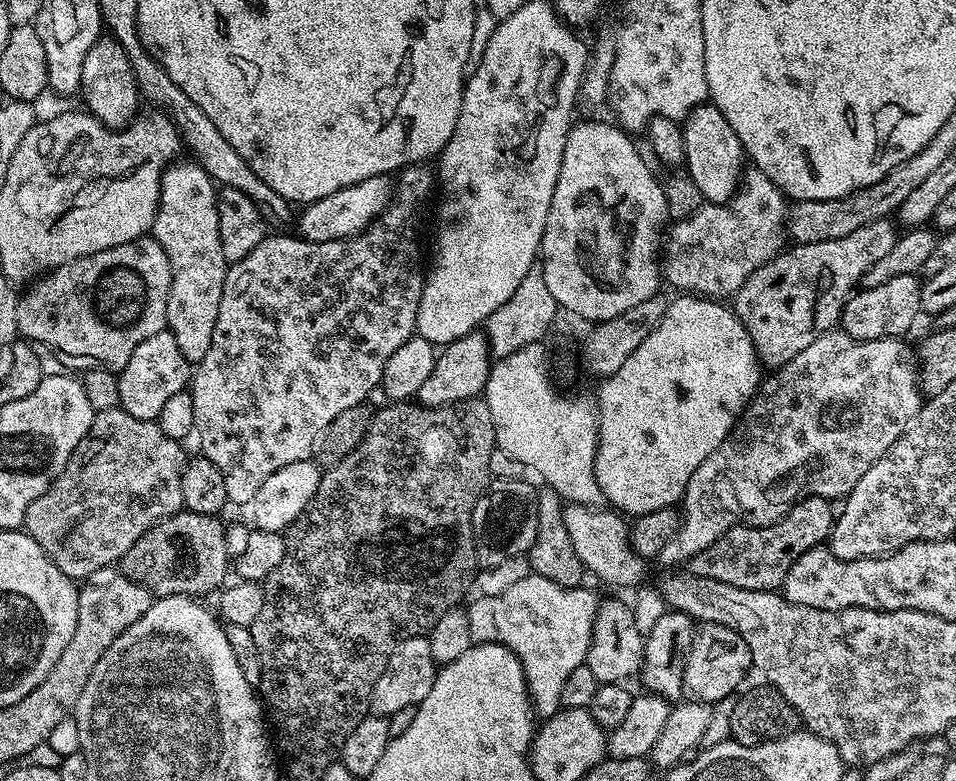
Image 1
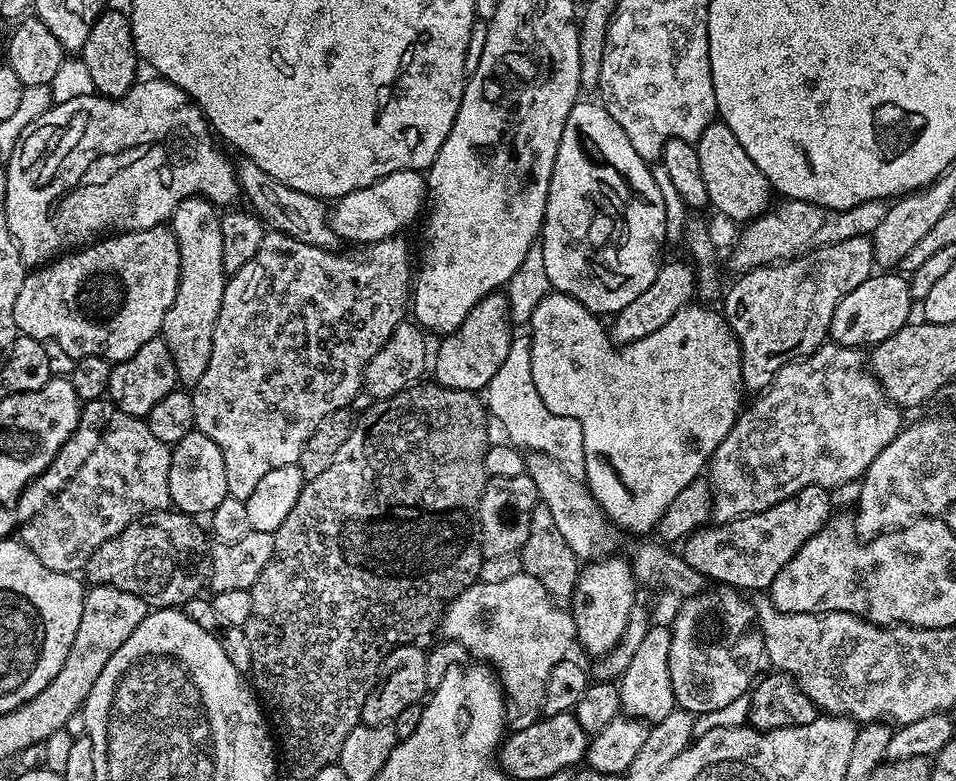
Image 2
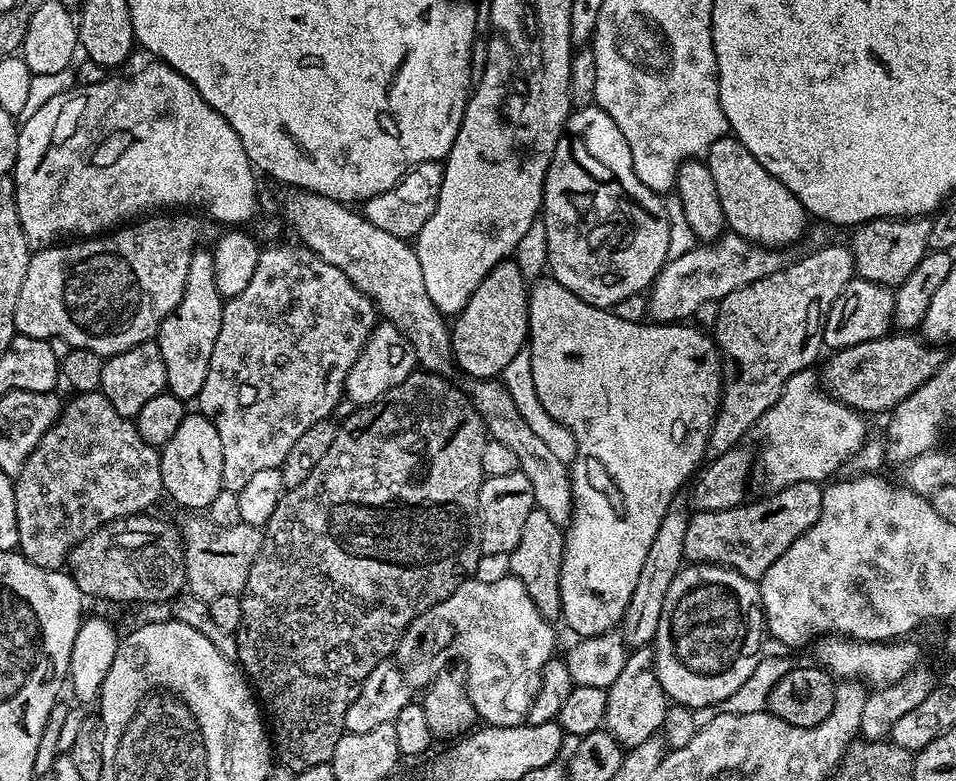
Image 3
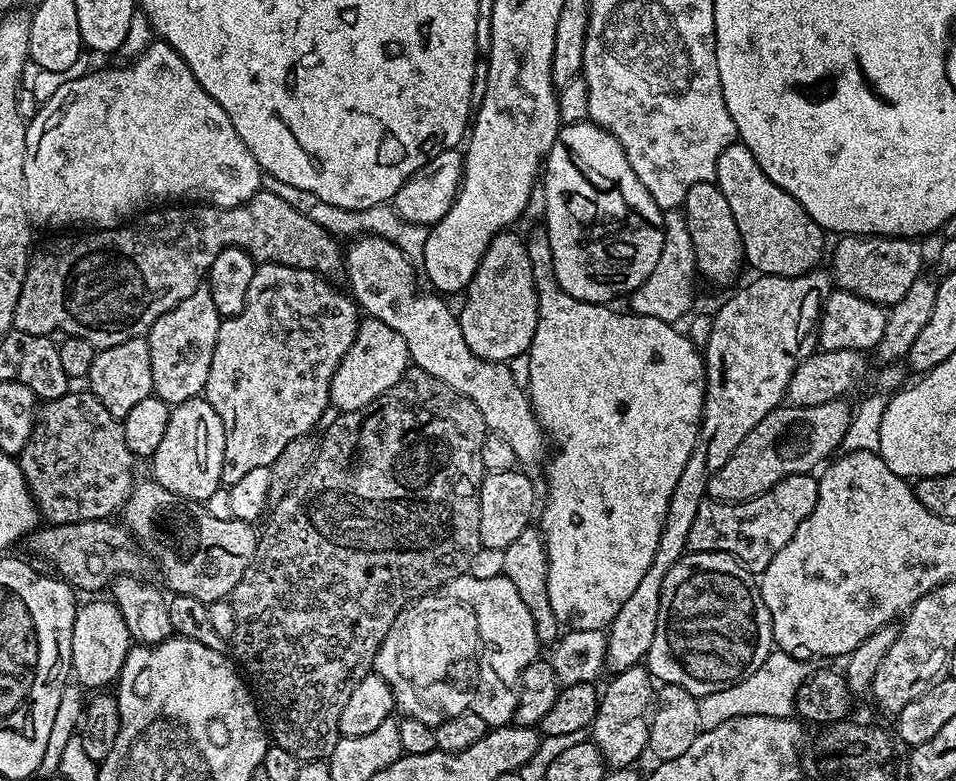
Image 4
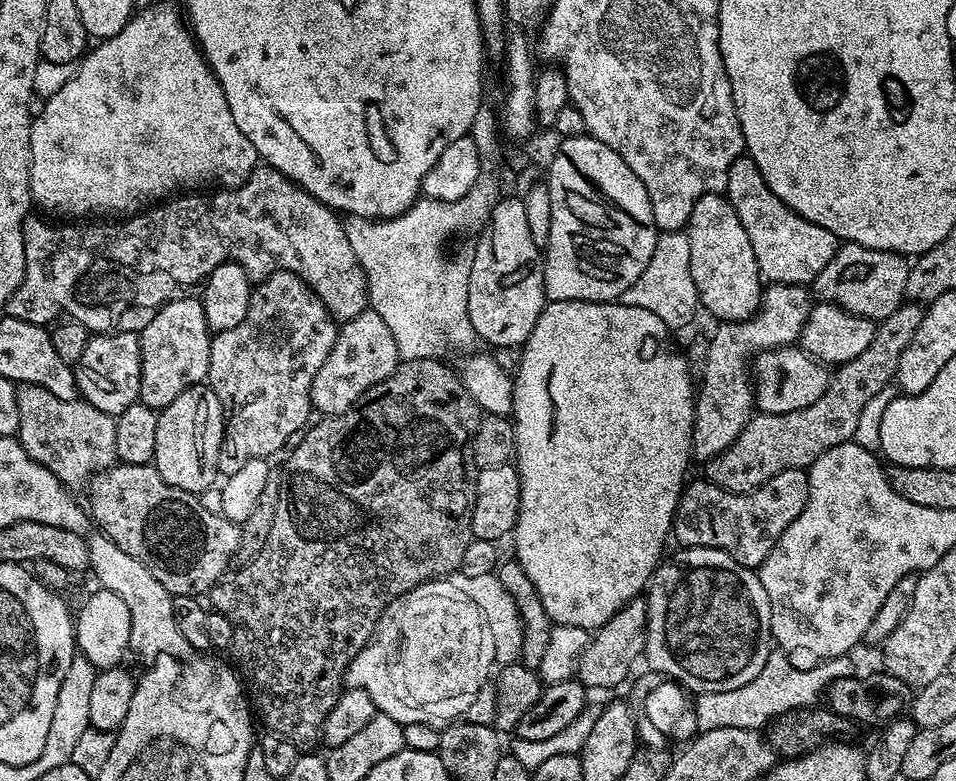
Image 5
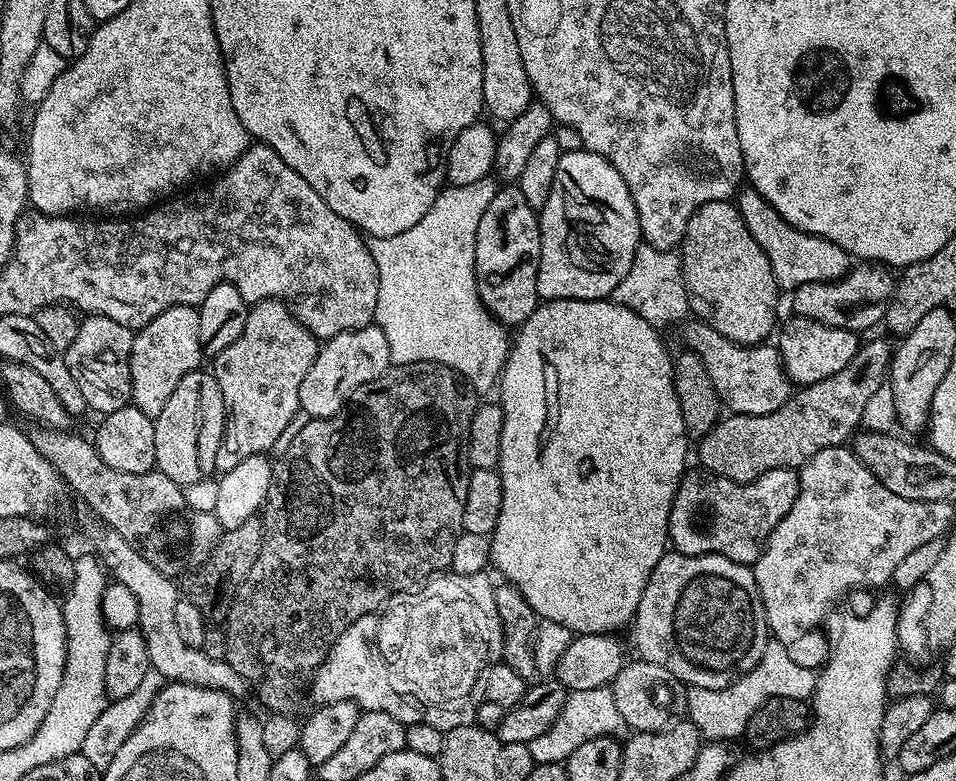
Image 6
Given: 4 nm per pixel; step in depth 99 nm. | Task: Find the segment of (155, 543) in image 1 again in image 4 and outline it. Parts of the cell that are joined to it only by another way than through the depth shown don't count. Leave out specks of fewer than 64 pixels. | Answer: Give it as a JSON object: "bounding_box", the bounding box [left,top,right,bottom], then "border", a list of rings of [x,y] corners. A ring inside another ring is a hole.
{"bounding_box":[26,519,141,594],"border":[[[107,519],[40,526],[27,537],[26,544],[32,547],[34,555],[53,564],[55,571],[73,589],[96,594],[99,588],[107,589],[117,576],[139,573],[141,549],[127,528],[112,523],[116,522]]]}

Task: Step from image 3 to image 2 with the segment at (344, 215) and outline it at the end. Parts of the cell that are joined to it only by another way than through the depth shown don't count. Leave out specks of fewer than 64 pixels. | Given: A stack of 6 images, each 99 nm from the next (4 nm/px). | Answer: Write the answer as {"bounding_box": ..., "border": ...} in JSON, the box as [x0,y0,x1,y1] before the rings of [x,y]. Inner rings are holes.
{"bounding_box":[235,158,338,250],"border":[[[240,158],[235,161],[235,166],[243,199],[252,203],[249,204],[251,211],[255,212],[269,229],[286,234],[298,242],[306,242],[310,246],[329,250],[337,247],[338,237],[326,215],[325,201],[319,196],[302,194],[302,190],[294,190],[278,182],[278,178],[270,178],[270,174],[266,174],[266,170],[262,170],[255,162]]]}

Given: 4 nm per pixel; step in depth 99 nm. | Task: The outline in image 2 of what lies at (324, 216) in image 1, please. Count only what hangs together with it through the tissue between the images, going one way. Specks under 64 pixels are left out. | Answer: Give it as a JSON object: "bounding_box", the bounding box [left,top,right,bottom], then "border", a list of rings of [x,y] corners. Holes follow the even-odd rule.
{"bounding_box":[330,168,425,246],"border":[[[415,168],[398,170],[394,174],[386,174],[386,178],[370,186],[362,186],[362,190],[354,190],[340,197],[331,205],[330,223],[334,234],[341,241],[353,240],[356,244],[367,246],[401,235],[405,231],[403,228],[414,223],[416,215],[420,211],[423,213],[425,208],[425,177]]]}

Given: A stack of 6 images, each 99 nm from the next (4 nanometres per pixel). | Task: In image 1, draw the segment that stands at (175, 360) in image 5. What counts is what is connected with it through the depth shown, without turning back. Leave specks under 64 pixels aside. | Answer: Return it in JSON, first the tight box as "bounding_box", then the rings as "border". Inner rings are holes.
{"bounding_box":[151,162,226,366],"border":[[[173,162],[168,165],[168,169],[164,171],[164,178],[160,181],[160,205],[156,211],[156,217],[152,223],[151,239],[157,240],[162,246],[162,250],[166,250],[166,258],[172,263],[172,289],[168,295],[168,323],[167,331],[174,334],[174,339],[178,342],[178,346],[182,349],[182,354],[186,354],[189,364],[195,366],[199,364],[202,358],[206,358],[206,350],[210,350],[210,342],[214,338],[214,322],[218,322],[218,306],[222,302],[222,286],[224,285],[224,274],[226,271],[226,261],[222,254],[222,238],[218,234],[218,210],[216,209],[216,193],[217,185],[212,177],[206,174],[206,170],[201,164],[195,162],[187,162],[188,164],[179,164]]]}

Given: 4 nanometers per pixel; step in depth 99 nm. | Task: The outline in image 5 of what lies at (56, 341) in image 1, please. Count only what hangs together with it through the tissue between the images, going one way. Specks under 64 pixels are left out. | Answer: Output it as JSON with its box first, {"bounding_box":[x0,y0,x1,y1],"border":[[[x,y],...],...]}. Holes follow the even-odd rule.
{"bounding_box":[6,166,369,334],"border":[[[267,166],[257,167],[256,171],[250,174],[248,181],[237,188],[216,190],[211,194],[184,194],[179,198],[169,199],[159,206],[153,206],[125,219],[123,222],[49,222],[47,219],[44,219],[44,221],[39,220],[39,218],[44,219],[39,215],[29,214],[24,220],[24,277],[16,287],[16,293],[8,299],[6,309],[7,315],[22,318],[26,322],[48,326],[57,319],[55,316],[60,311],[64,311],[63,315],[65,317],[74,319],[82,326],[86,326],[89,333],[92,334],[107,334],[110,332],[134,332],[138,334],[146,326],[146,322],[150,322],[150,318],[154,318],[154,314],[163,304],[180,299],[185,290],[192,290],[196,283],[197,287],[201,282],[208,279],[213,270],[218,266],[229,263],[229,261],[240,264],[249,281],[252,282],[264,280],[275,272],[292,272],[311,288],[313,295],[324,304],[328,313],[340,322],[353,320],[369,307],[368,279],[364,273],[364,267],[358,262],[358,258],[350,246],[350,238],[346,238],[346,230],[341,217],[333,209],[327,208],[321,200],[315,200],[300,185],[292,180],[287,180],[281,172]]]}

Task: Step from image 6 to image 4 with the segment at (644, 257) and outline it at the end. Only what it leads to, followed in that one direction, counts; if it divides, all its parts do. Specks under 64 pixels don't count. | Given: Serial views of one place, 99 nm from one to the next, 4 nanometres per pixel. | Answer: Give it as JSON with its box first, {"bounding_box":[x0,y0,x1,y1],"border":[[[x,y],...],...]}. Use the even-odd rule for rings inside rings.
{"bounding_box":[628,209,695,324],"border":[[[679,209],[664,212],[664,240],[658,266],[651,271],[642,286],[633,291],[628,298],[631,311],[638,316],[657,317],[668,324],[676,324],[692,304],[692,276],[695,275],[695,256],[693,242],[683,213]]]}

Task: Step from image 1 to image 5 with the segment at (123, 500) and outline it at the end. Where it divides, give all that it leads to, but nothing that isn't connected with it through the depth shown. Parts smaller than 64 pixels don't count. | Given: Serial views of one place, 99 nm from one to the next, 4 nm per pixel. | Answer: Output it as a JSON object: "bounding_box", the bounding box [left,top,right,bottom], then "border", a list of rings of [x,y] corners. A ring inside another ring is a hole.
{"bounding_box":[16,384,117,482],"border":[[[20,384],[16,390],[16,401],[18,402],[18,422],[20,423],[18,433],[20,445],[24,447],[29,458],[38,461],[46,470],[53,472],[61,482],[87,481],[93,474],[111,469],[117,463],[116,447],[114,446],[116,417],[98,410],[83,398],[74,400],[54,398],[54,394],[50,394],[50,390],[37,384]]]}

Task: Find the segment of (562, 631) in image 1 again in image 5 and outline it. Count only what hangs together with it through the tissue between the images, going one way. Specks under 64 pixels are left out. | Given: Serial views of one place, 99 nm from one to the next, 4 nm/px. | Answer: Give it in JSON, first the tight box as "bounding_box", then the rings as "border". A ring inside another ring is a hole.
{"bounding_box":[343,574,522,725],"border":[[[494,574],[482,578],[457,575],[419,584],[414,590],[394,598],[376,623],[374,638],[368,641],[350,663],[343,683],[370,694],[377,712],[385,712],[399,724],[447,725],[471,717],[472,707],[480,700],[484,687],[494,676],[492,663],[513,663],[522,646],[520,615],[502,582]]]}

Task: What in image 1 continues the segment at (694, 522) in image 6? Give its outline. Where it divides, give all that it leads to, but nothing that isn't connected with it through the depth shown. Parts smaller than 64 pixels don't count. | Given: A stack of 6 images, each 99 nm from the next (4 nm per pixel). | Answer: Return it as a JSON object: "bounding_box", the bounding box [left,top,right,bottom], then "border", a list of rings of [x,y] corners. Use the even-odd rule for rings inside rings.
{"bounding_box":[687,496,834,592],"border":[[[808,496],[800,500],[788,511],[781,520],[775,520],[773,524],[767,524],[761,528],[755,528],[753,524],[738,523],[722,538],[710,542],[706,550],[694,554],[694,558],[688,561],[687,571],[698,574],[702,578],[714,578],[718,582],[727,582],[729,586],[742,586],[742,590],[762,590],[763,592],[775,592],[781,587],[794,562],[802,558],[811,548],[821,547],[831,537],[834,521],[830,514],[830,500],[821,496]]]}

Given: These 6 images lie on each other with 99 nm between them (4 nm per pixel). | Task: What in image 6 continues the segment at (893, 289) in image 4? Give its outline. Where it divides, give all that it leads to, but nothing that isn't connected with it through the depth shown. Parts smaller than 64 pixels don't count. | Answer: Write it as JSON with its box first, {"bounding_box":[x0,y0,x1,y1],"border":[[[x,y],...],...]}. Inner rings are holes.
{"bounding_box":[791,262,893,334],"border":[[[860,262],[841,280],[830,282],[806,282],[791,289],[792,309],[795,315],[822,322],[826,326],[838,326],[857,334],[864,334],[867,328],[879,325],[884,318],[884,306],[892,297],[893,277],[880,277],[881,269]]]}

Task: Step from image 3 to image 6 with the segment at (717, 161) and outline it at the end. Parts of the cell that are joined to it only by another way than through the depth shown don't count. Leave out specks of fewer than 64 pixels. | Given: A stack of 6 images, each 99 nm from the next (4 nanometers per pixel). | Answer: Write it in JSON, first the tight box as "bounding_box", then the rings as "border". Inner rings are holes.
{"bounding_box":[734,187,853,290],"border":[[[741,187],[734,203],[746,222],[746,230],[750,230],[754,242],[762,246],[762,254],[766,254],[770,270],[781,289],[791,290],[806,282],[841,280],[853,267],[853,257],[849,256],[846,250],[842,250],[842,246],[790,226],[781,218],[778,210],[774,210],[774,206],[770,206],[770,202],[766,202],[755,188]]]}

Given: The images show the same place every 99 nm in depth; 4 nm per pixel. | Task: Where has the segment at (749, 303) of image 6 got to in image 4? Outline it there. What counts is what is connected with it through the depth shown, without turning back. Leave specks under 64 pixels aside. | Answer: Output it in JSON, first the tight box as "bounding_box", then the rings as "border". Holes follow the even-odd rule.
{"bounding_box":[682,180,745,284],"border":[[[707,180],[698,182],[698,186],[690,186],[690,194],[686,194],[682,213],[693,242],[695,271],[716,284],[724,284],[727,280],[734,279],[740,264],[745,263],[744,247],[738,234],[738,226],[730,214],[730,206],[726,198],[722,198],[715,183]]]}

